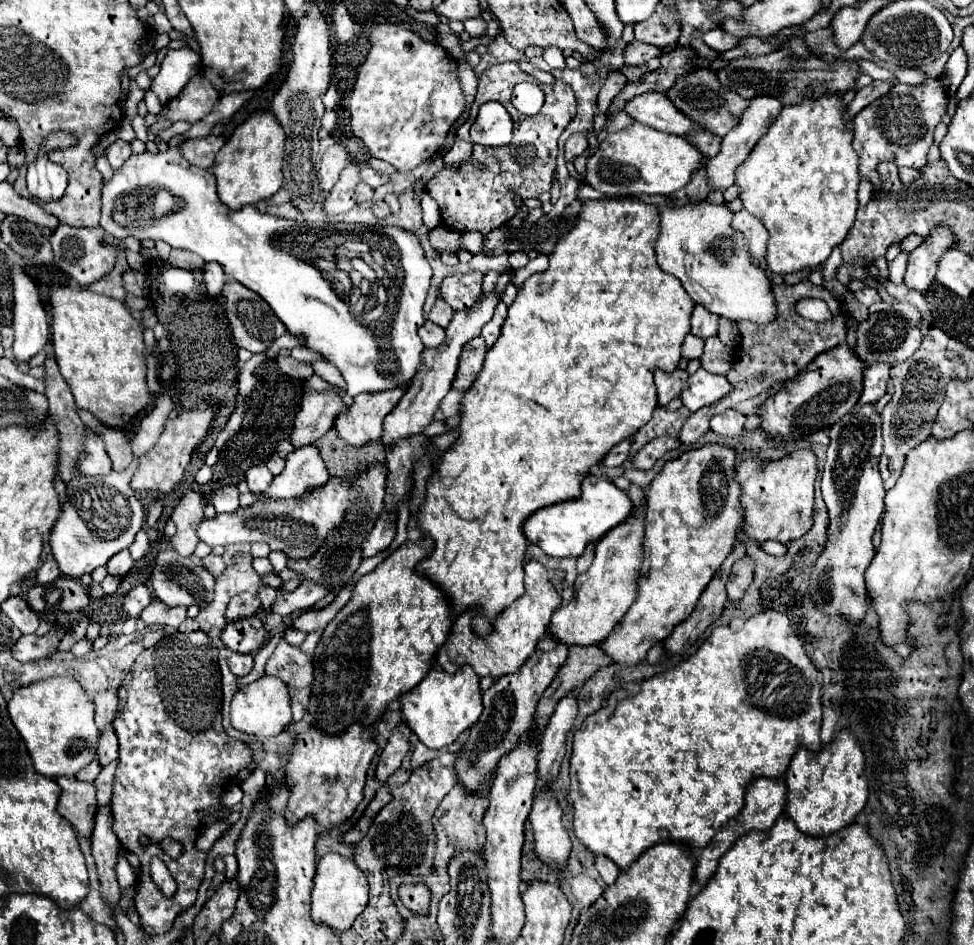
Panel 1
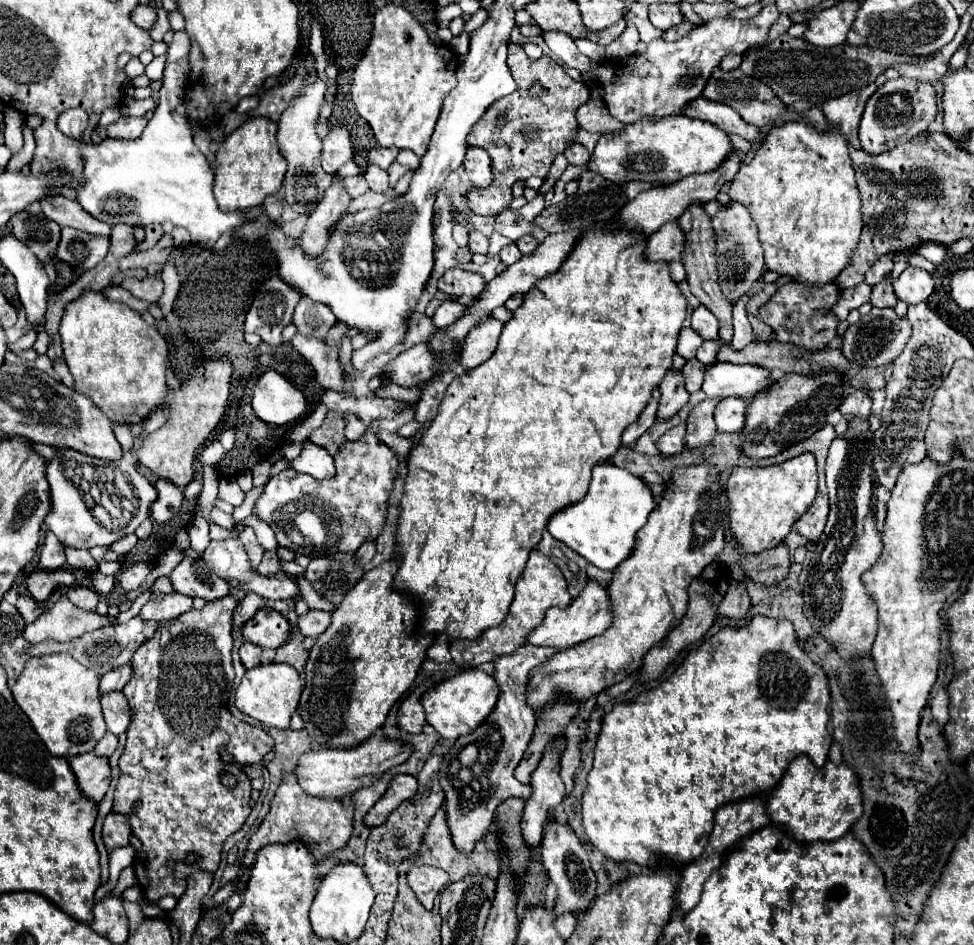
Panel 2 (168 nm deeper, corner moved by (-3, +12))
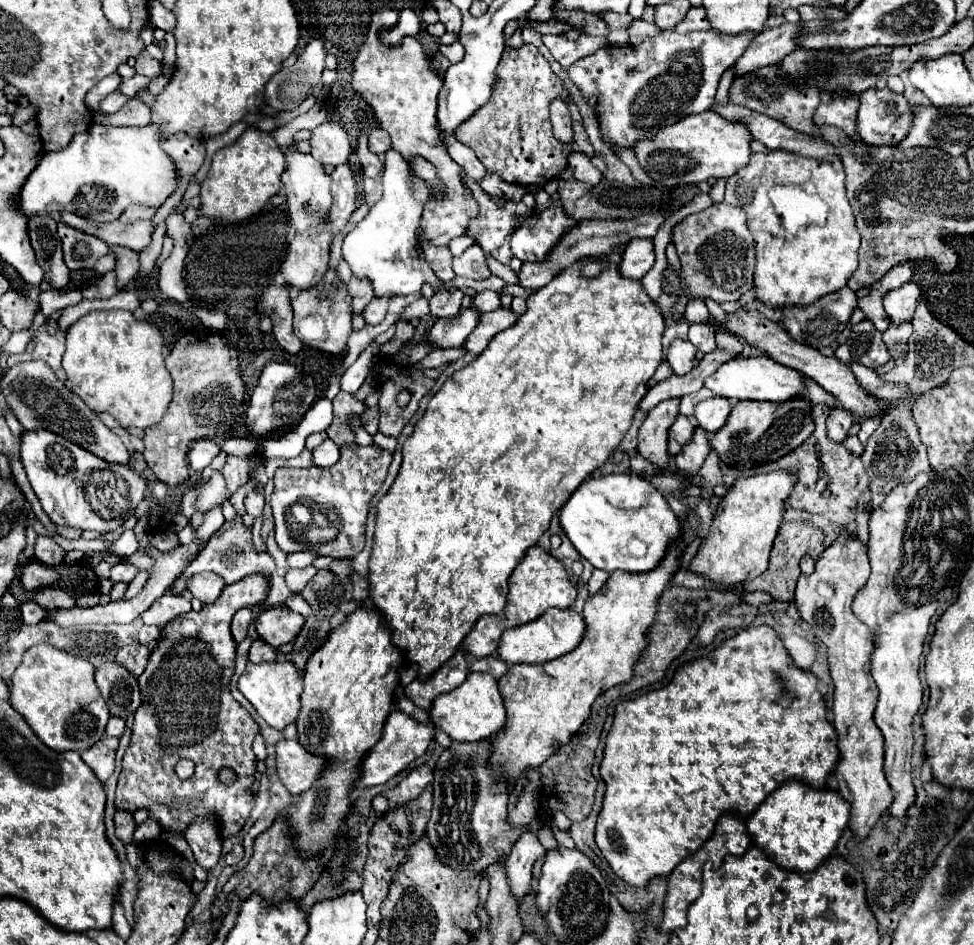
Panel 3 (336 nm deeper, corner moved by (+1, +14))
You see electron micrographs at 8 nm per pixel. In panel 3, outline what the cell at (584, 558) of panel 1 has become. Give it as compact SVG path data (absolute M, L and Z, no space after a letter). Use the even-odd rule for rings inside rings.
M595 569L588 581L588 591L590 596L593 596L599 592L606 583L606 580L609 578L610 573L605 570Z

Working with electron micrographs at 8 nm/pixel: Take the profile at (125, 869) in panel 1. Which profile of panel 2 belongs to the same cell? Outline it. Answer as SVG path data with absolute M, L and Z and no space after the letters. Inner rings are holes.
M124 868L124 870L120 872L120 880L118 880L118 884L114 886L112 894L114 894L114 896L122 896L122 892L128 890L128 888L132 888L132 886L138 886L134 868Z

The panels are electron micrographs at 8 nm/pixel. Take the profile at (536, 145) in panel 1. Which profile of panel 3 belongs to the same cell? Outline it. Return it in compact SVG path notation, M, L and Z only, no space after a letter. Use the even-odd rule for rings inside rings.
M524 44L522 48L506 48L504 54L502 54L502 60L500 60L500 66L498 66L498 84L496 84L496 90L490 98L488 104L484 104L470 120L466 120L458 130L456 130L456 140L460 140L462 144L470 146L478 160L490 170L490 172L498 172L500 178L504 182L512 182L512 184L522 184L522 186L542 186L554 178L558 178L564 168L566 168L566 156L570 152L584 152L588 156L594 154L594 146L590 144L588 140L588 134L582 126L582 116L578 112L578 106L576 102L572 102L570 98L570 92L566 90L564 82L550 70L550 64L548 60L540 54L540 50L532 44ZM552 98L564 98L568 104L570 104L570 112L572 112L572 120L574 120L574 140L564 144L560 142L558 138L554 138L552 134L552 120L550 120L550 112L548 112L548 106L550 106L550 100Z

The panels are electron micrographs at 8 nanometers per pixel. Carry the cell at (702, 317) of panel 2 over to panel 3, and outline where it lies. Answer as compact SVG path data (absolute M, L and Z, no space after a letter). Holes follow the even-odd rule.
M694 322L690 324L688 340L702 352L712 352L716 348L714 342L714 324L712 322Z

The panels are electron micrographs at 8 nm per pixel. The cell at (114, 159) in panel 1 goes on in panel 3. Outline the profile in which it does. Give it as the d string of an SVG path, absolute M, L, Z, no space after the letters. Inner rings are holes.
M130 98L116 114L94 114L94 120L100 126L148 126L152 122L150 108L136 98Z

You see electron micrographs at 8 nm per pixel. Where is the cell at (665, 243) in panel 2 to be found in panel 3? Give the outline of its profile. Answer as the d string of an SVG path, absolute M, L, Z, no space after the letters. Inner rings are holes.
M644 238L644 240L632 240L620 262L620 272L626 278L636 278L640 280L654 264L654 240Z

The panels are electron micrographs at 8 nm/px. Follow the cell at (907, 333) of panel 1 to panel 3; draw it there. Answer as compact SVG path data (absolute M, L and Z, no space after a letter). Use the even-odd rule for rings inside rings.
M868 318L850 328L844 344L840 344L834 354L840 360L860 362L868 368L878 368L890 360L888 348L882 342L882 332L876 330L872 320Z

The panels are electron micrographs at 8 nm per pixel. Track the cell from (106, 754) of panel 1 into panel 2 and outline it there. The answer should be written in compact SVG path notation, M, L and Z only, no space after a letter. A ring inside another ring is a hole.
M108 692L102 694L102 712L108 724L108 730L114 732L116 736L122 736L126 728L130 726L130 704L128 698L122 692Z

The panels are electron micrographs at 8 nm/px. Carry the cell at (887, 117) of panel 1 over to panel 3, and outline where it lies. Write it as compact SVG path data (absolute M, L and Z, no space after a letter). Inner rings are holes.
M870 88L860 94L858 110L858 136L870 146L894 146L900 144L912 128L912 106L904 94L896 94L890 88Z

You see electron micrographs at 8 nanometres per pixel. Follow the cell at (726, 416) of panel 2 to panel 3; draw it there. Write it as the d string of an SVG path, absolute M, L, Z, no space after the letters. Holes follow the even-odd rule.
M714 396L714 398L700 402L696 406L694 416L698 420L698 426L702 426L706 432L718 432L726 424L730 412L732 412L730 400L722 396Z

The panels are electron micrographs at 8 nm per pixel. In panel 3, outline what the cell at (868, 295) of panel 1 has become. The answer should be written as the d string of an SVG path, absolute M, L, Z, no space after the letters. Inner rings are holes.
M844 288L838 290L836 294L828 294L828 298L820 298L820 302L812 302L812 306L790 306L788 310L784 310L784 328L800 344L812 348L832 346L836 338L842 334L856 306L858 306L858 294L850 288Z

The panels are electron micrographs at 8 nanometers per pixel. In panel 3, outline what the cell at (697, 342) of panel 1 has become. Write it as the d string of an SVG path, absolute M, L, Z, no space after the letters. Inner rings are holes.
M672 340L672 344L668 346L668 364L672 366L676 376L684 376L692 370L692 360L696 354L696 348L690 346L692 342L688 340Z

